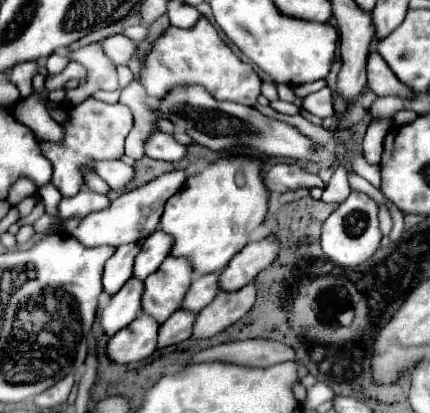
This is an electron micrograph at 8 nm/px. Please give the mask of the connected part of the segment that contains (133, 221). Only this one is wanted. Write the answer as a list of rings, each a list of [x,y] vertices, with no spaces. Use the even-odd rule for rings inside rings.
[[[172,171],[166,173],[138,189],[126,191],[122,193],[118,199],[114,199],[106,209],[90,213],[86,217],[70,217],[70,219],[56,219],[52,215],[42,215],[36,223],[34,229],[36,233],[48,233],[52,227],[58,229],[60,233],[70,233],[74,239],[78,239],[84,247],[94,247],[94,225],[96,225],[96,245],[118,245],[133,243],[140,239],[145,239],[148,235],[152,234],[158,227],[162,211],[164,211],[164,203],[176,193],[180,191],[180,187],[186,181],[186,171]],[[100,239],[104,243],[100,243]]]

